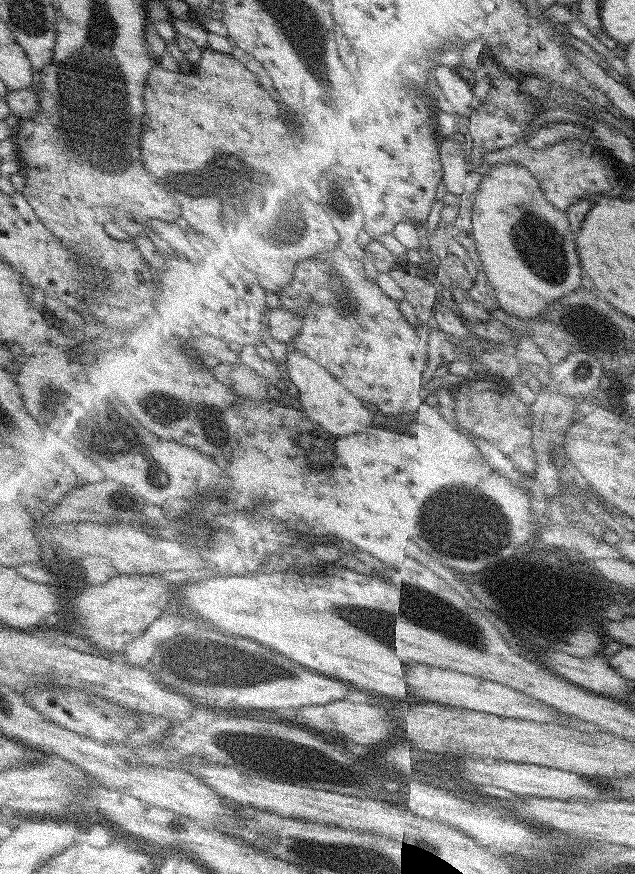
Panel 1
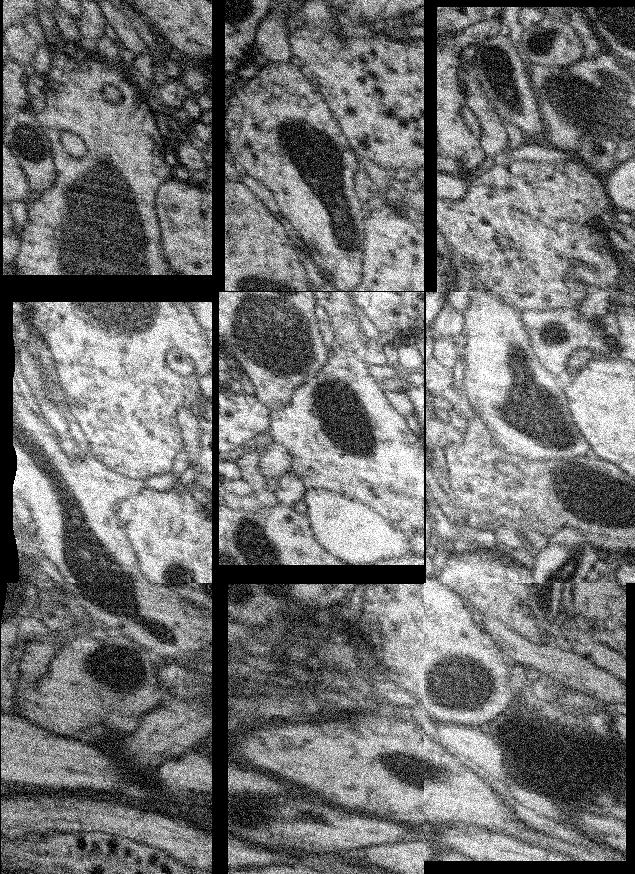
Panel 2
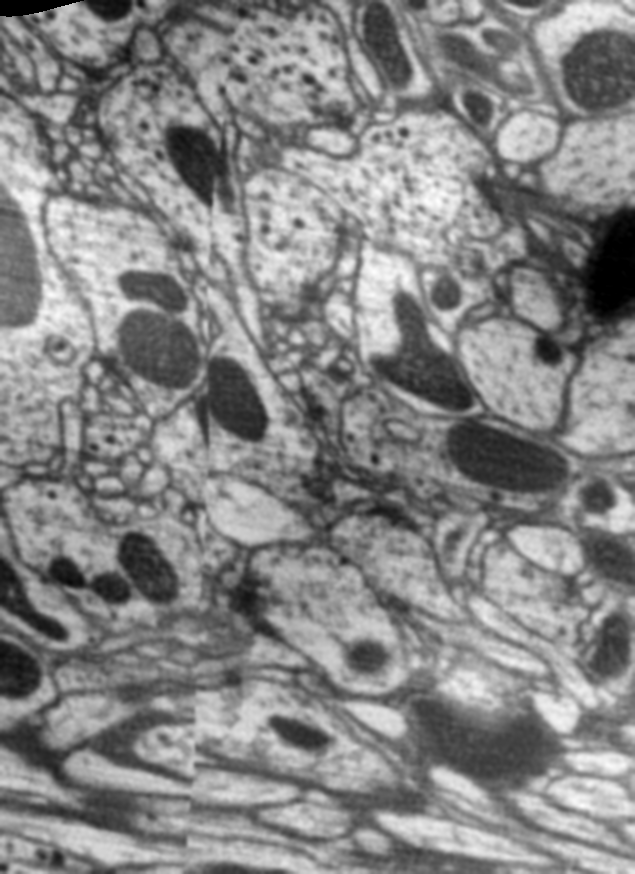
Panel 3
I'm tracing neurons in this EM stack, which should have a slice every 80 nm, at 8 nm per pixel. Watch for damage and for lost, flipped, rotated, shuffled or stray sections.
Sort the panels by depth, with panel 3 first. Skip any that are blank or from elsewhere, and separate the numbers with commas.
3, 2, 1

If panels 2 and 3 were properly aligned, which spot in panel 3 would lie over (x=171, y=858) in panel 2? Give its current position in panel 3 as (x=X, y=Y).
(x=67, y=856)

